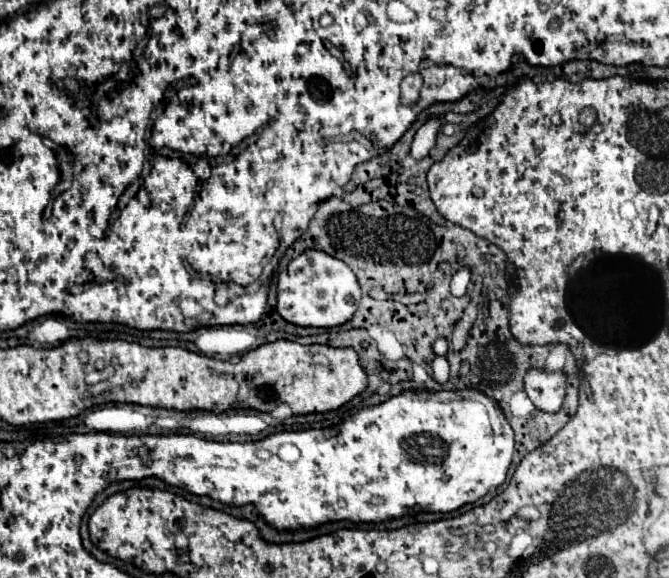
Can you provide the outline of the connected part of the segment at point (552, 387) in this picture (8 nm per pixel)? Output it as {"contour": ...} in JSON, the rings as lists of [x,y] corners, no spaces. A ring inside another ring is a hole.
{"contour":[[[530,368],[524,376],[524,392],[538,410],[548,414],[556,414],[562,410],[566,388],[568,378],[564,370],[548,372],[540,368]]]}

